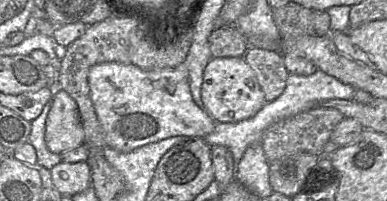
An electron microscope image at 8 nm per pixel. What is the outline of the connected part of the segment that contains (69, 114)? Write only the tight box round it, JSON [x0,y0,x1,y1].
[45,90,84,154]

